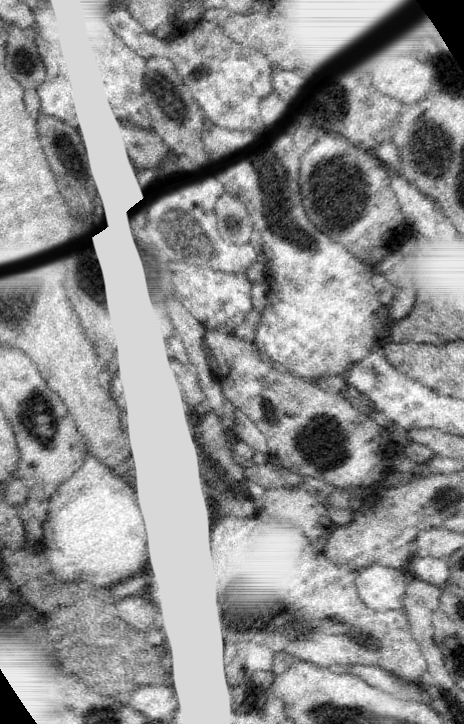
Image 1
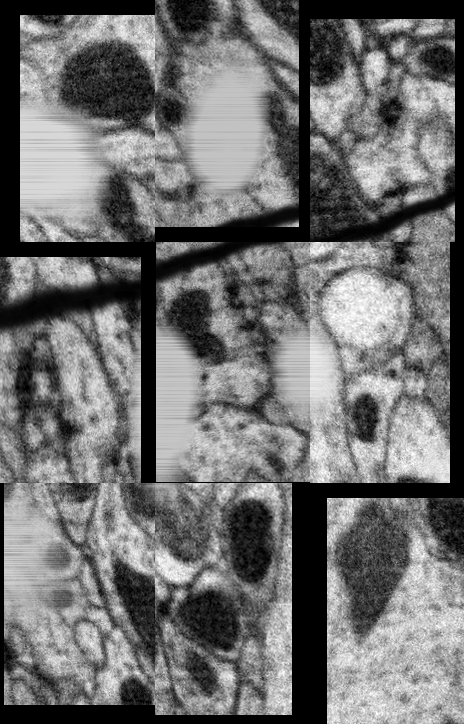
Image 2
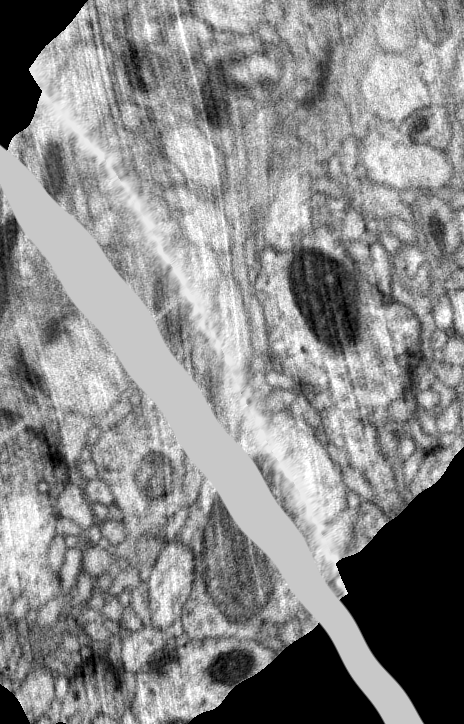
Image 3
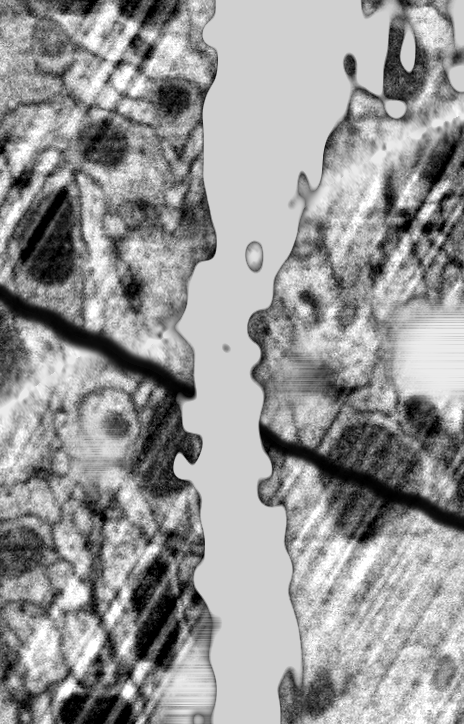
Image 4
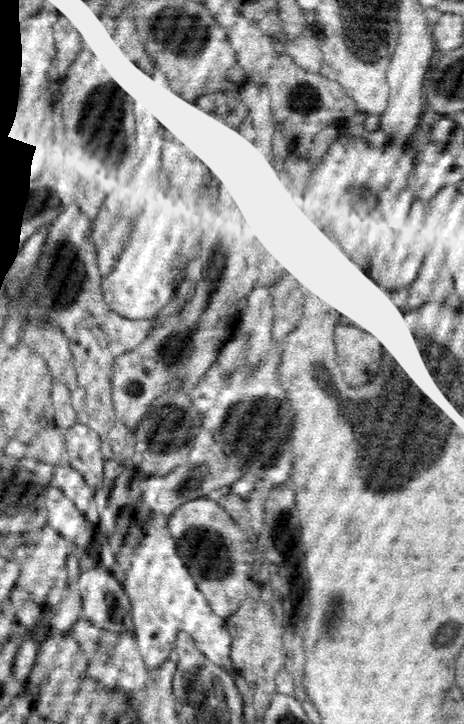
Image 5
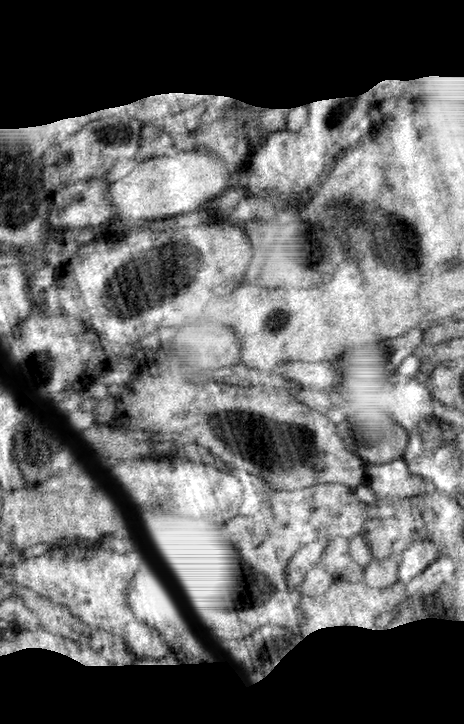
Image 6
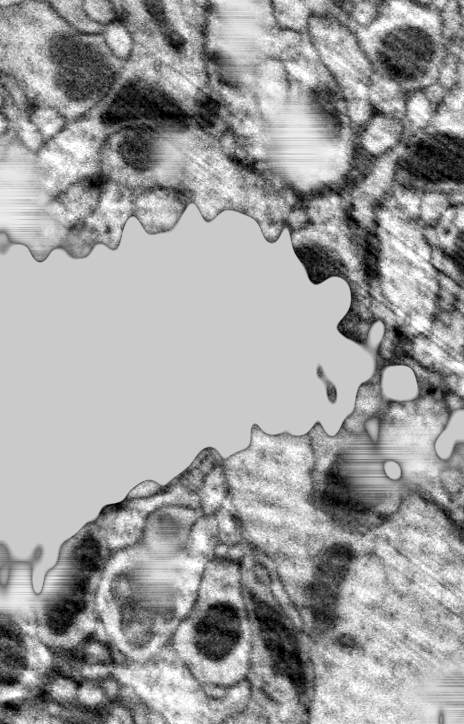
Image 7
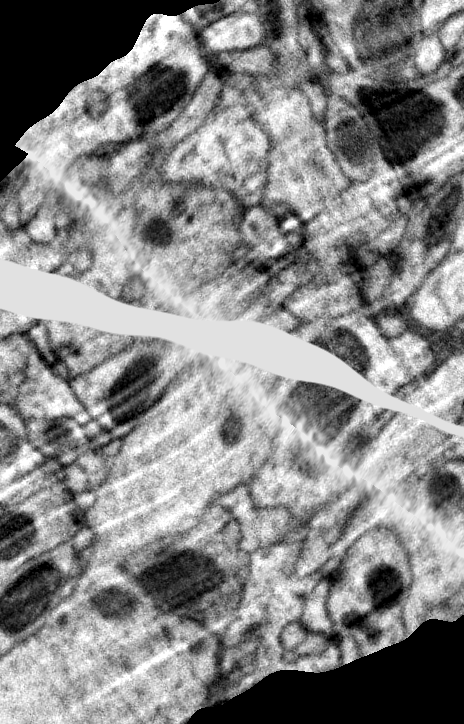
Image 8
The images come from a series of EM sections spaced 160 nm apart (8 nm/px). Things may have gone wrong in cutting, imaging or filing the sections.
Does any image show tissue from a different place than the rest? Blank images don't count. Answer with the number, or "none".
3

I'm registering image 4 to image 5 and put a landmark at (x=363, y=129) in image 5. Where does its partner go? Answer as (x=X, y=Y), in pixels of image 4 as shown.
(x=316, y=230)

